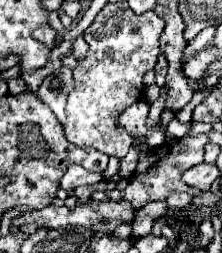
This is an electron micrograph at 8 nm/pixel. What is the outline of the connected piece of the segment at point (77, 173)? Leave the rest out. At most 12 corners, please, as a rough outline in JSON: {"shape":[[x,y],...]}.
{"shape":[[71,166],[61,178],[61,188],[73,190],[103,180],[83,166]]}

